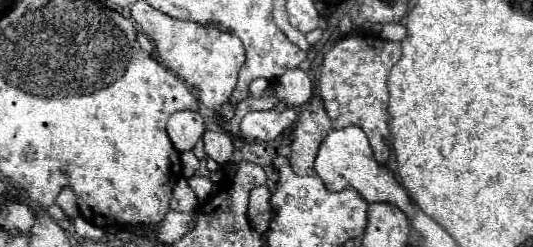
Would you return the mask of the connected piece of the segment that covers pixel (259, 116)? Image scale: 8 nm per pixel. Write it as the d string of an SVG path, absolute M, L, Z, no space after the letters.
M250 111L242 123L240 133L248 141L274 141L286 127L296 121L296 111Z

